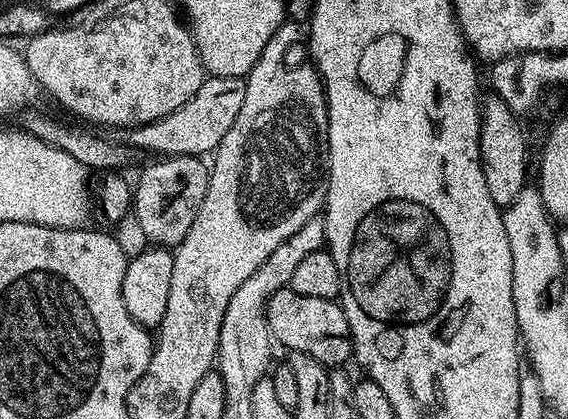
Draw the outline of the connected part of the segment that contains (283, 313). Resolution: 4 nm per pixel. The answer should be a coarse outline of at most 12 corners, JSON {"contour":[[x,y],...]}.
{"contour":[[289,287],[266,307],[270,335],[327,367],[354,344],[337,300]]}

